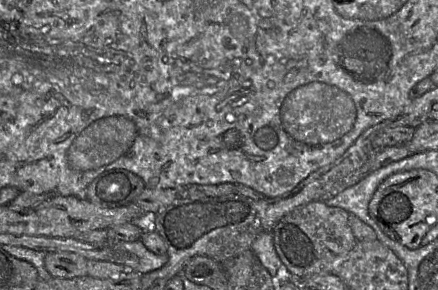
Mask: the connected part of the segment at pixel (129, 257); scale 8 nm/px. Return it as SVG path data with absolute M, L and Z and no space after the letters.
M141 239L126 241L110 241L109 246L97 252L81 251L86 259L96 259L122 264L128 269L140 273L148 273L164 266L168 262L168 255L156 254L150 251Z

